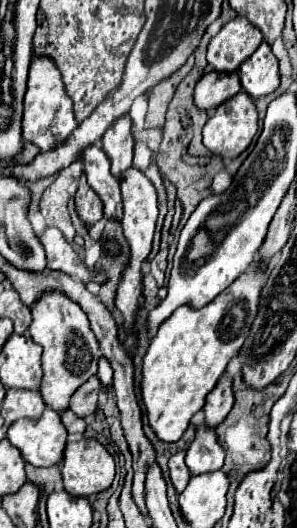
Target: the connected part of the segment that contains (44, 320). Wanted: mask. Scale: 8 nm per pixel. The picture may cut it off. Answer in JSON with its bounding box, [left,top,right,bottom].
[30,292,100,414]

